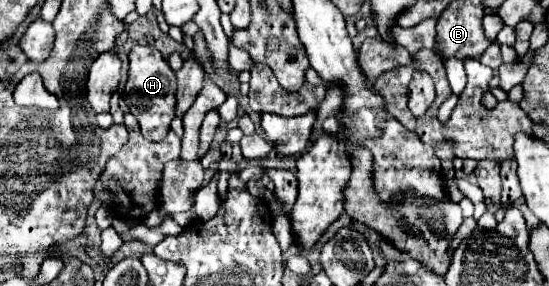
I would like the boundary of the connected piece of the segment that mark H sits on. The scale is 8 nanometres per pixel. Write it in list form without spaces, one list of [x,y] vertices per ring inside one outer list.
[[[136,45],[130,51],[130,77],[128,91],[124,93],[124,101],[130,107],[130,113],[138,119],[140,131],[148,141],[162,141],[168,135],[170,123],[176,111],[176,73],[170,69],[168,61],[160,55],[156,47]]]

